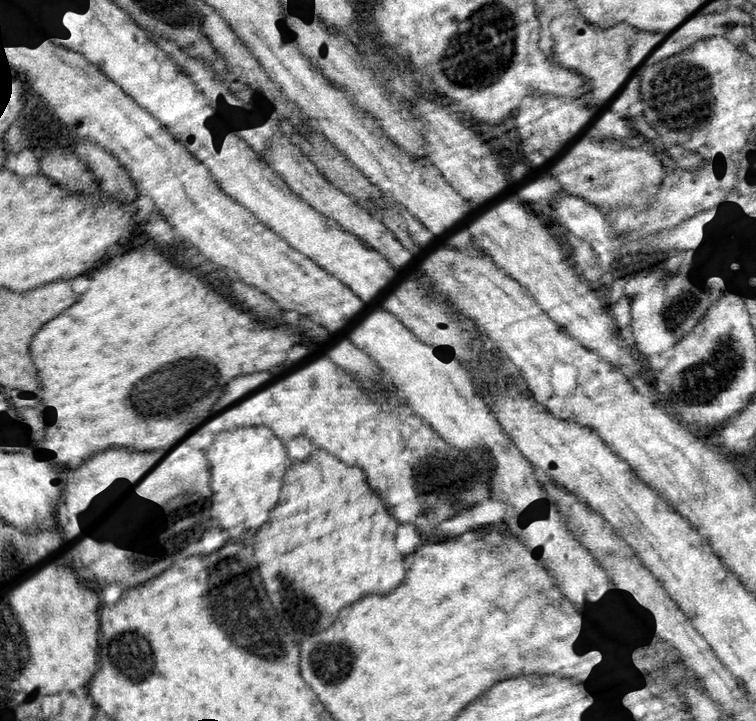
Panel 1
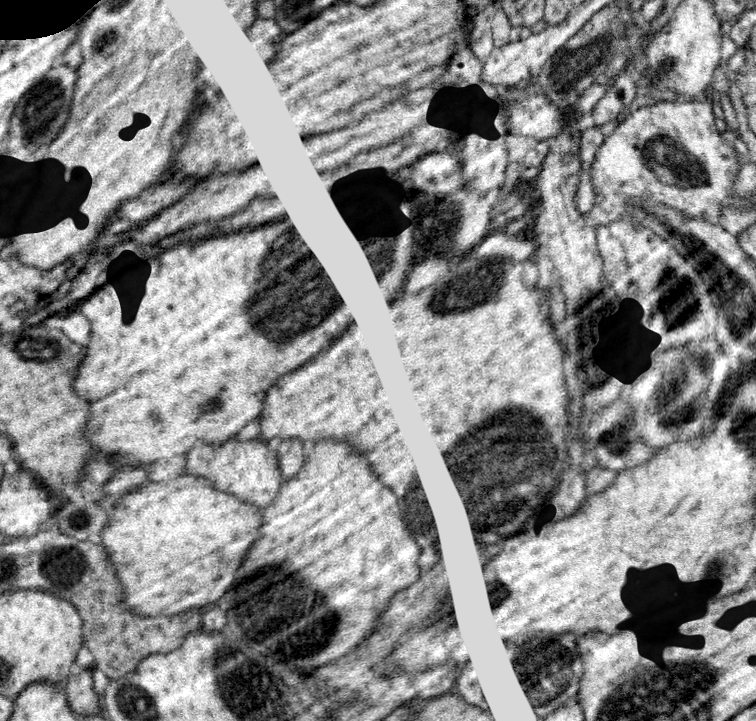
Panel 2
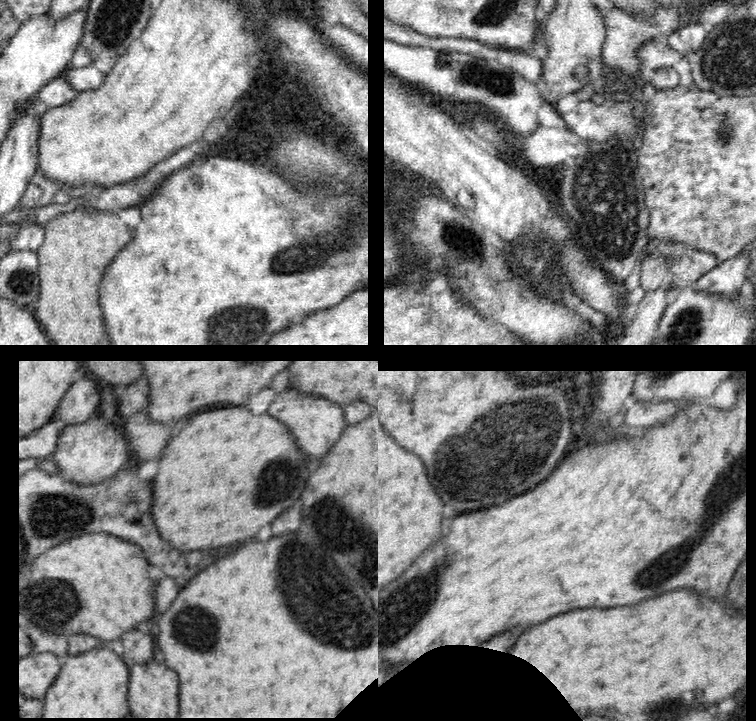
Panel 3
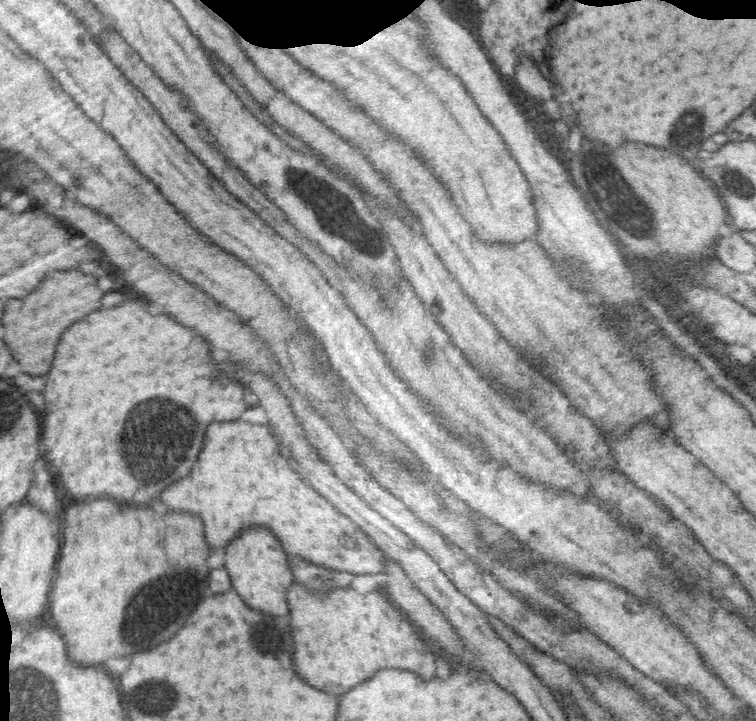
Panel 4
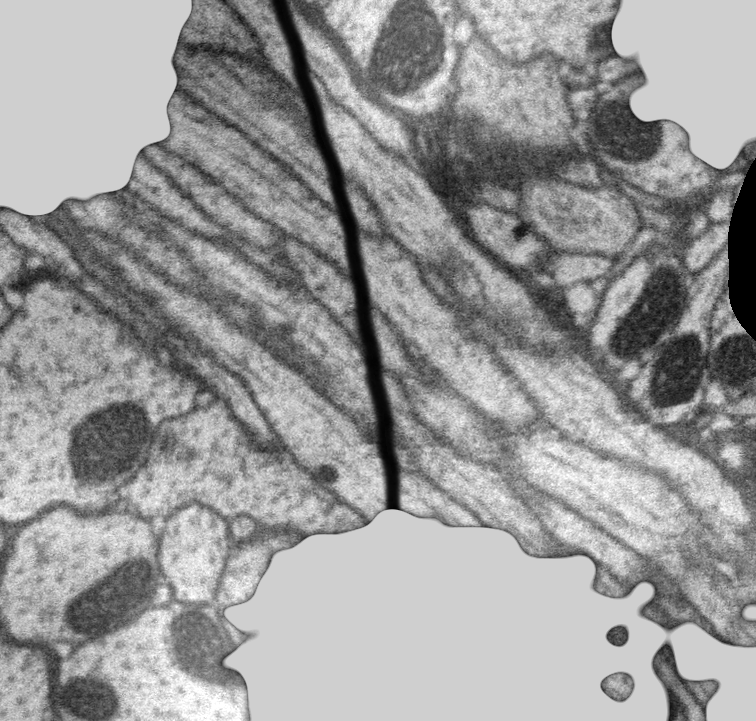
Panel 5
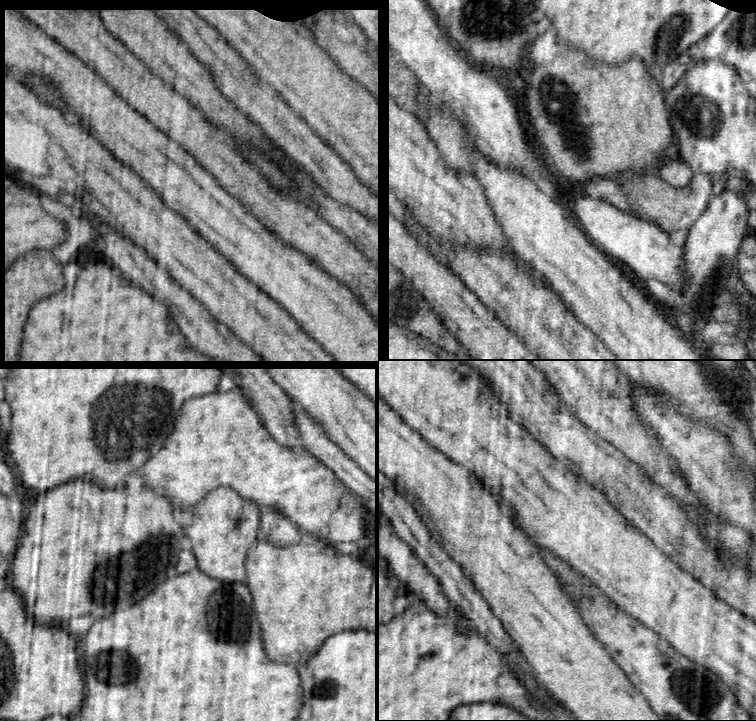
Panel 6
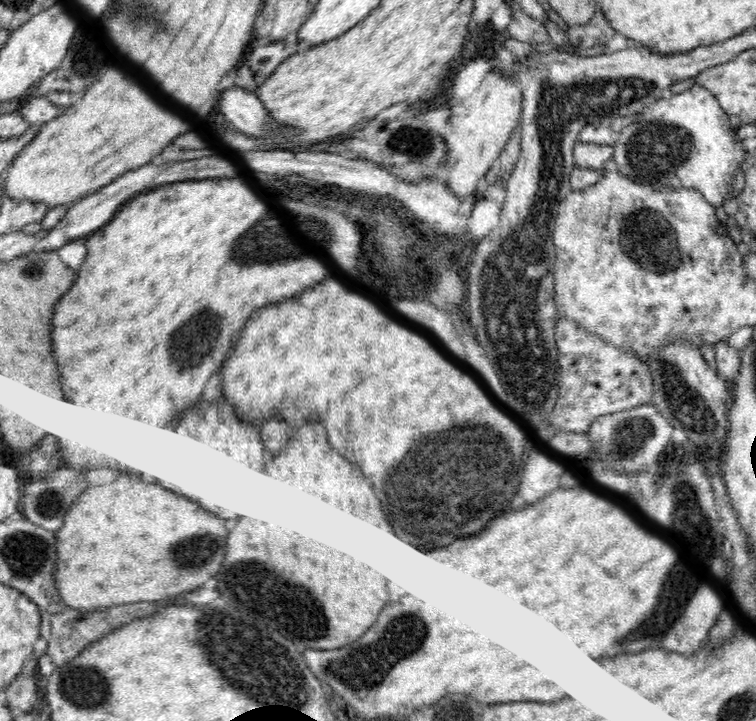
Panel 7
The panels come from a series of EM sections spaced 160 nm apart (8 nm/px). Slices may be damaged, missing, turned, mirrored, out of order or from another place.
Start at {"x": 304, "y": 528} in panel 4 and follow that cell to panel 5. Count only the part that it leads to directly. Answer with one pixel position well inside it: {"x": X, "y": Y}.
{"x": 208, "y": 456}

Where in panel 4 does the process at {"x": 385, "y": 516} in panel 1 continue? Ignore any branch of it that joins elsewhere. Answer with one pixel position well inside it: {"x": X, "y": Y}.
{"x": 344, "y": 634}

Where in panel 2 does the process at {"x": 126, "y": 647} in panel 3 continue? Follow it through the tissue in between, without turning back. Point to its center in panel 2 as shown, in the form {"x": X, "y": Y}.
{"x": 82, "y": 695}

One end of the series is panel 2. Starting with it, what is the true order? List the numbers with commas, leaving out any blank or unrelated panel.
2, 7, 3, 1, 5, 6, 4

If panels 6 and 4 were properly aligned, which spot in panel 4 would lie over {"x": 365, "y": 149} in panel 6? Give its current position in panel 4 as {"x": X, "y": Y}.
{"x": 412, "y": 178}

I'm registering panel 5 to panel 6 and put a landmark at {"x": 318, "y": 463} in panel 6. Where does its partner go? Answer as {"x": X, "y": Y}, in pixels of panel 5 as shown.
{"x": 278, "y": 487}

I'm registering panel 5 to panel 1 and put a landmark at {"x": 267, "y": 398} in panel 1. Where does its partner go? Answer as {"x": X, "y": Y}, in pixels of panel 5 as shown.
{"x": 218, "y": 466}

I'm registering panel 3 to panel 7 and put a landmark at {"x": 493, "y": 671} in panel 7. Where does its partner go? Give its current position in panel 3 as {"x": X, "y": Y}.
{"x": 559, "y": 578}

